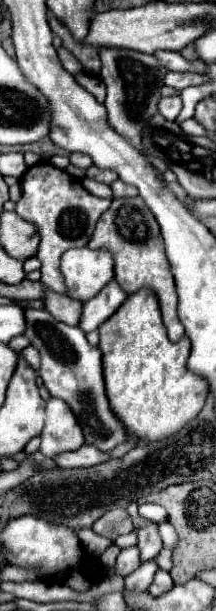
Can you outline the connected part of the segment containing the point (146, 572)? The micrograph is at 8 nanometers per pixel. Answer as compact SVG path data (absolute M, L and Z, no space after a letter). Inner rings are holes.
M155 559L141 563L131 575L125 577L125 589L133 589L133 591L147 591L149 585L153 583L155 571L157 571L157 563Z

